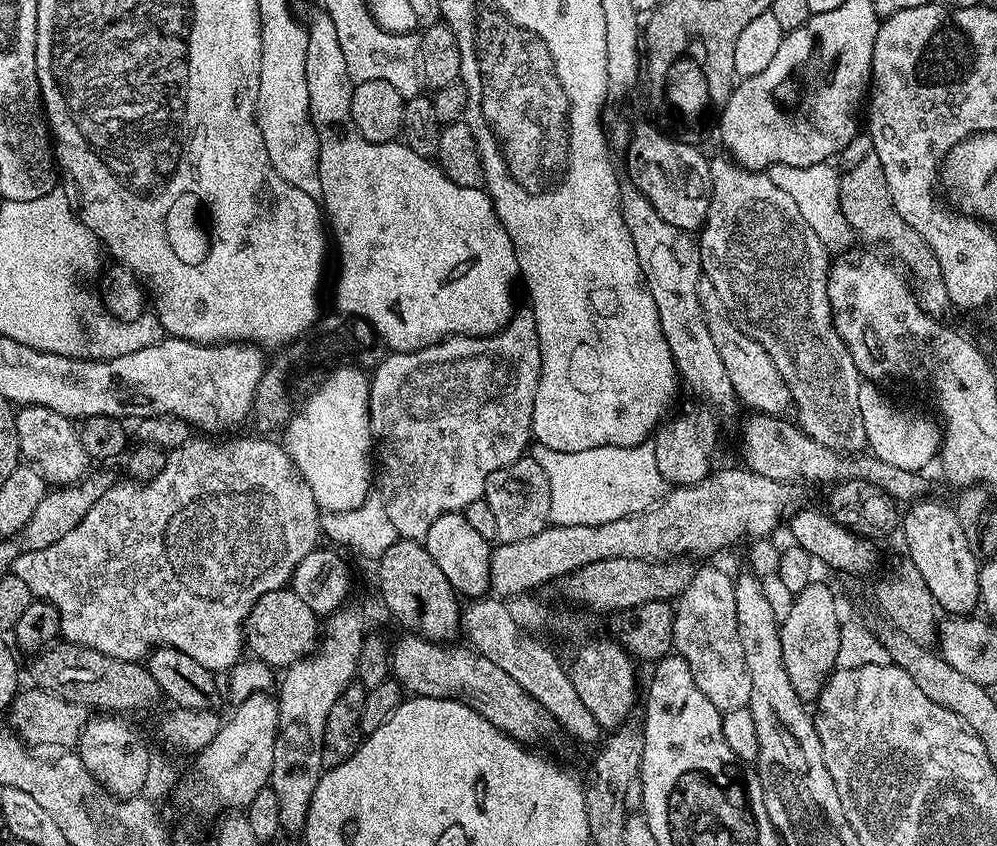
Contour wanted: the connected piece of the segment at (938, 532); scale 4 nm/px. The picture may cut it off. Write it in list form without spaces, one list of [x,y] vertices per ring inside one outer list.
[[[921,498],[911,505],[908,513],[902,516],[904,544],[908,547],[907,559],[918,566],[930,594],[934,594],[937,605],[945,608],[945,613],[953,616],[968,616],[980,604],[980,565],[981,561],[970,550],[966,534],[958,522],[955,511],[936,500]]]

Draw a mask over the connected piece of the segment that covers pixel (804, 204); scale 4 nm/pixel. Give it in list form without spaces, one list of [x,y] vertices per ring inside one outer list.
[[[825,162],[814,166],[786,166],[774,164],[767,169],[768,177],[779,186],[785,194],[798,205],[803,220],[809,224],[810,230],[818,234],[824,247],[833,253],[840,254],[849,247],[848,242],[854,238],[854,233],[848,227],[846,218],[840,209],[840,177],[839,171],[832,169],[831,163]]]

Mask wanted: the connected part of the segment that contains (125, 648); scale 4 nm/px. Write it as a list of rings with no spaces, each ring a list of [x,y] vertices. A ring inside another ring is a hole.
[[[251,435],[244,436],[241,440],[193,438],[178,446],[178,450],[168,453],[166,466],[162,466],[162,474],[158,474],[153,480],[139,486],[132,482],[113,483],[112,488],[106,490],[106,494],[102,494],[98,502],[94,502],[90,514],[86,514],[86,518],[82,518],[82,522],[78,522],[78,526],[74,526],[70,534],[65,534],[58,542],[54,542],[54,546],[46,546],[46,550],[33,552],[21,551],[20,557],[12,563],[11,575],[22,578],[22,582],[30,586],[35,599],[45,600],[55,606],[60,614],[60,634],[65,641],[102,651],[112,658],[137,662],[143,661],[153,648],[173,648],[182,650],[182,654],[190,654],[194,662],[206,666],[206,670],[213,674],[224,671],[227,673],[241,663],[245,655],[244,621],[258,598],[262,598],[262,594],[270,594],[270,590],[285,587],[302,558],[318,548],[320,536],[322,537],[322,510],[316,505],[310,486],[306,486],[292,459],[272,438]]]

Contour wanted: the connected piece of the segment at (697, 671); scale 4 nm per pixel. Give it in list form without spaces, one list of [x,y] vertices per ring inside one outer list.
[[[697,567],[690,582],[674,601],[672,645],[694,674],[698,690],[714,702],[721,714],[747,708],[750,702],[750,670],[738,638],[738,602],[734,602],[735,581],[720,568]]]

